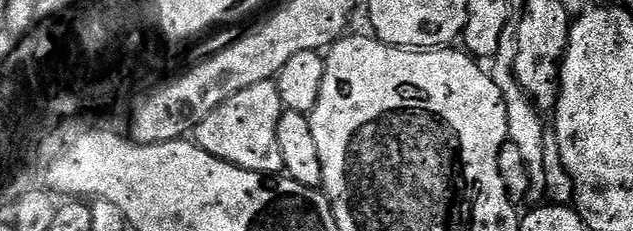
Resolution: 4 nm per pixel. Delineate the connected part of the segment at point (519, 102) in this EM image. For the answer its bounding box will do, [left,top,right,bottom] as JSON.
[490,23,546,206]

